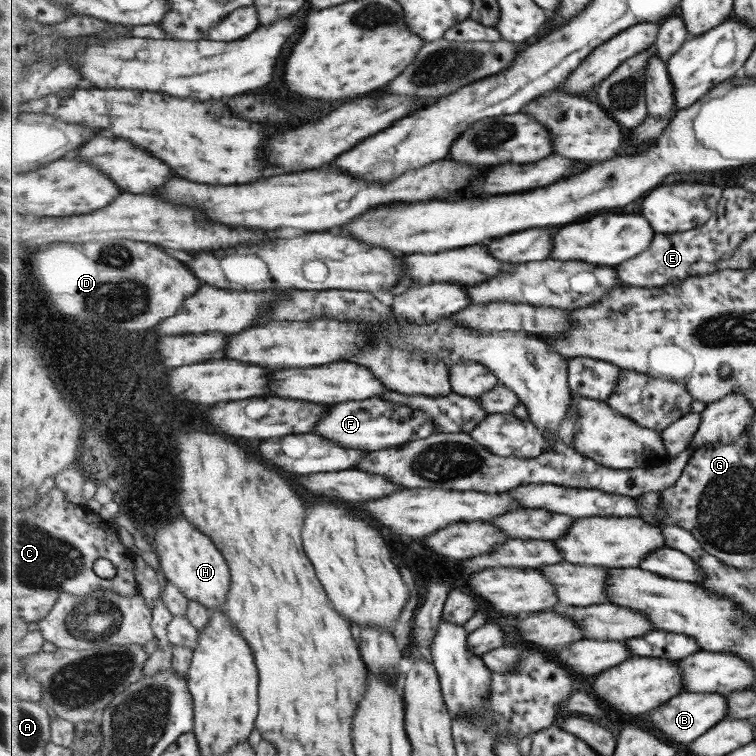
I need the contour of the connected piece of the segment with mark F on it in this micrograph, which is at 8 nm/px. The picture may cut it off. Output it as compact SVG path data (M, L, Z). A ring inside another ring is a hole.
M381 398L329 406L325 418L313 428L313 434L321 434L329 440L335 440L339 446L357 448L357 450L385 450L385 446L392 449L419 439L429 438L433 433L437 432L430 414L410 406L389 404L388 400L385 402L385 399L381 400Z

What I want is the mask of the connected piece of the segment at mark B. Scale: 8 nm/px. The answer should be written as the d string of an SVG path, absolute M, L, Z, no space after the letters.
M683 692L679 696L669 700L665 705L661 705L657 710L653 710L650 720L653 729L658 731L664 738L677 744L691 744L697 738L718 725L727 718L729 696L719 693L693 693Z

